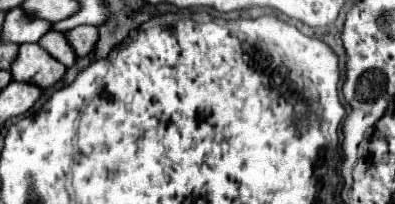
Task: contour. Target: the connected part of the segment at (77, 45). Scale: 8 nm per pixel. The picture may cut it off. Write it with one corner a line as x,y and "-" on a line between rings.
89,25
67,31
67,39
79,57
87,57
89,51
93,51
93,47
97,43
97,35
99,35
99,29
89,27

